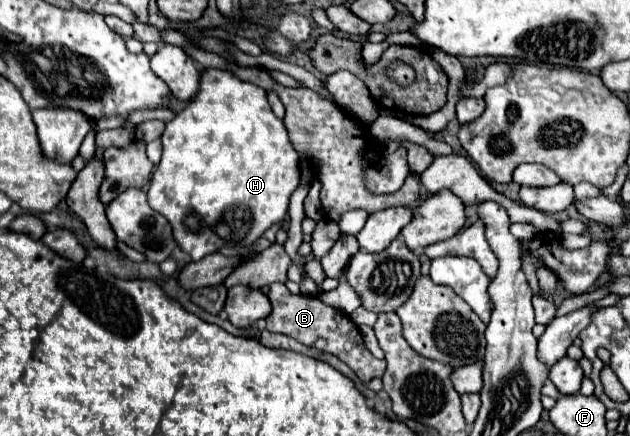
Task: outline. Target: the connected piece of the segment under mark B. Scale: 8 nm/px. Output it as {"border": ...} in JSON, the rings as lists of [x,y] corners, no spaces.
{"border":[[[271,283],[267,297],[273,305],[271,315],[265,319],[267,321],[267,331],[289,335],[289,337],[297,339],[303,345],[309,345],[309,347],[321,349],[325,353],[337,355],[341,361],[345,361],[355,371],[355,375],[361,381],[369,381],[373,377],[383,377],[385,361],[375,359],[371,355],[371,351],[365,347],[363,337],[361,337],[357,325],[351,321],[351,317],[347,317],[345,313],[337,311],[331,305],[321,303],[315,297],[293,295],[293,293],[289,293],[289,289],[283,283]]]}

